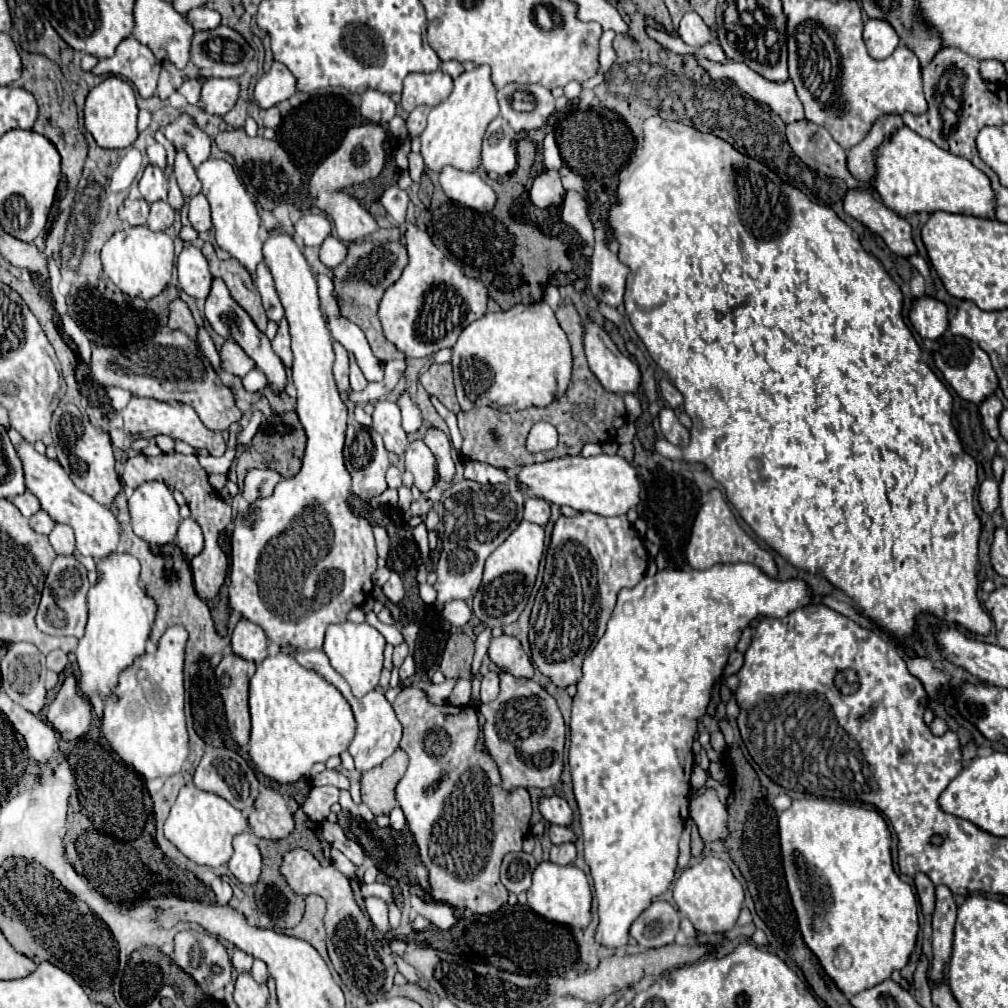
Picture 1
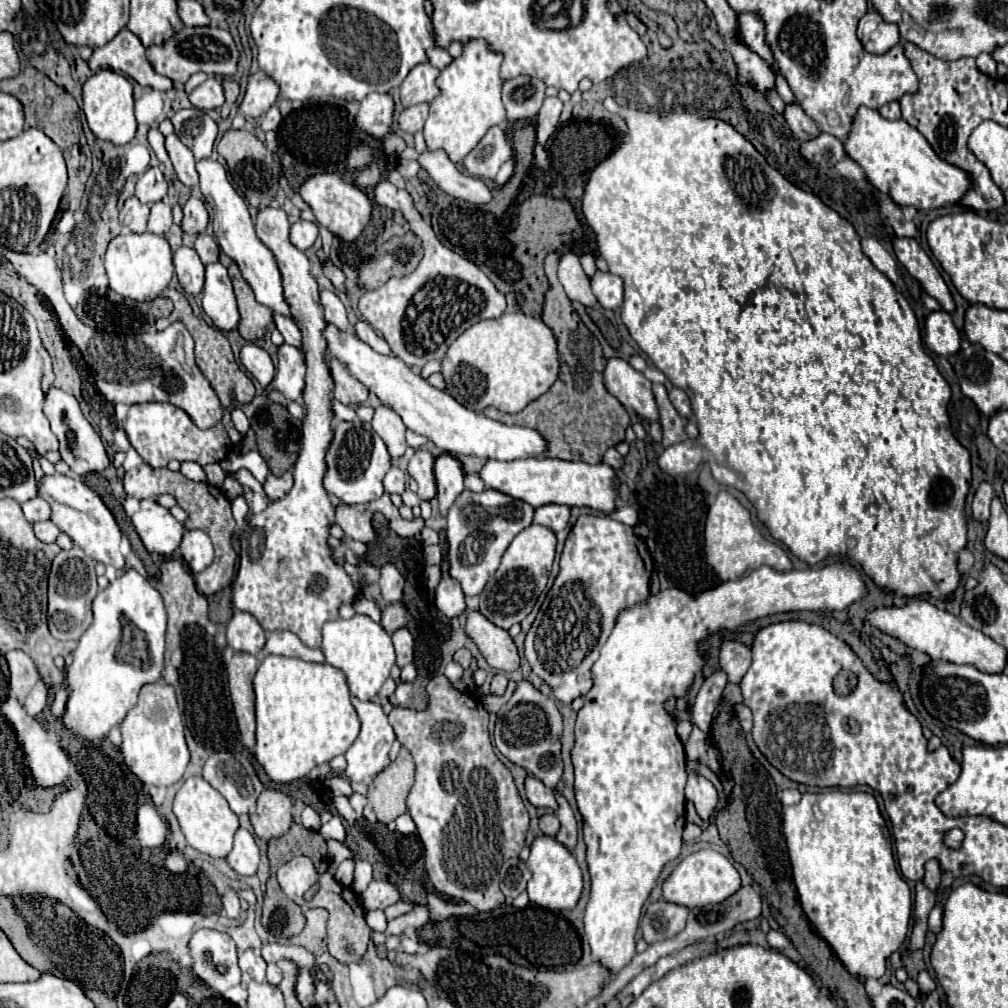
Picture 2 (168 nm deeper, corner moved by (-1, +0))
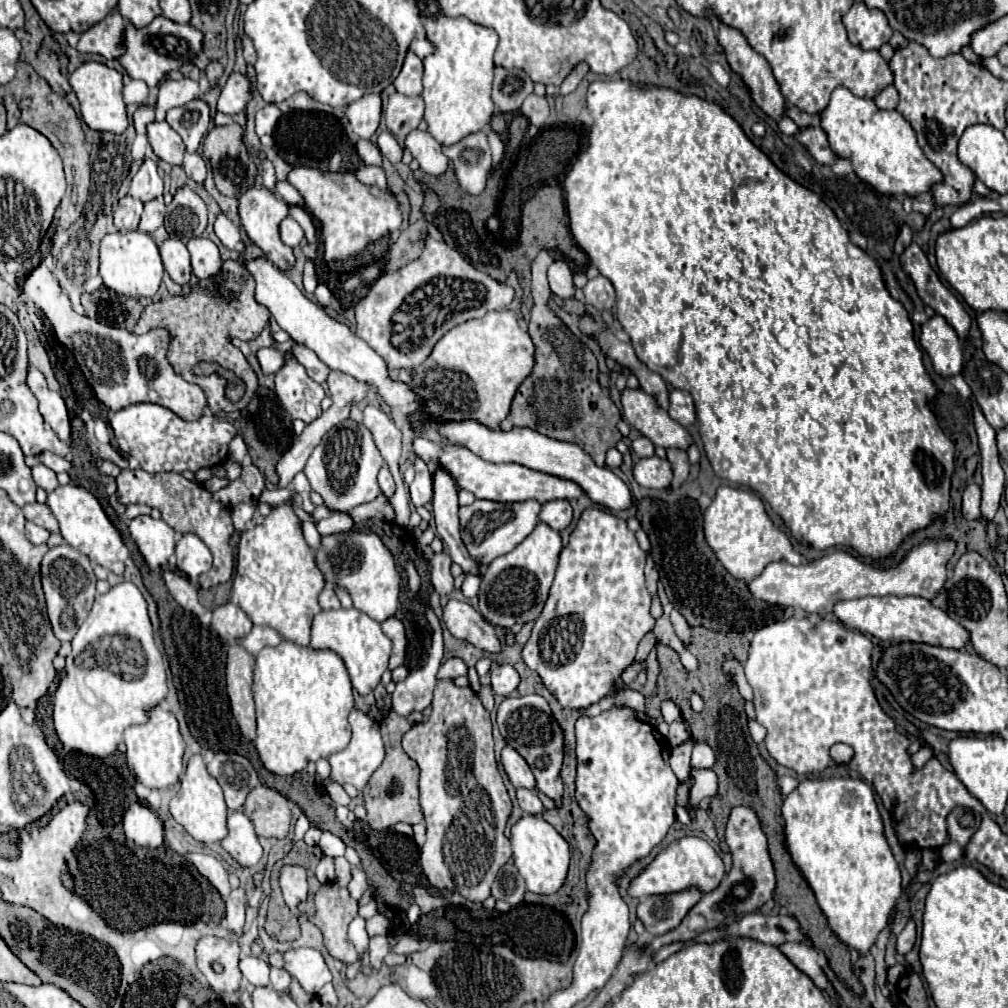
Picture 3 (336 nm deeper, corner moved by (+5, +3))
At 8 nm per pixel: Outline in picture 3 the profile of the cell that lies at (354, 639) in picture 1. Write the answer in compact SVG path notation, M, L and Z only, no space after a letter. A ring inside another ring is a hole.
M338 609L338 611L320 611L312 621L312 649L330 649L338 653L348 669L352 687L360 695L368 695L380 683L382 673L388 669L388 657L392 643L382 633L380 623L370 619L364 611L358 609Z

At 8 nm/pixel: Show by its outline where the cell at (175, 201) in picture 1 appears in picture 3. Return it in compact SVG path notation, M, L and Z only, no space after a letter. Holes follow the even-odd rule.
M138 107L138 111L134 113L134 125L136 125L136 133L146 135L146 125L154 121L154 109L152 107Z

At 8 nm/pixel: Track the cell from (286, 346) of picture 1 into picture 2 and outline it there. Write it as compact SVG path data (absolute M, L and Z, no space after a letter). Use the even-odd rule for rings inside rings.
M290 344L278 348L278 374L272 382L273 390L280 390L286 400L302 402L304 390L304 376L306 376L306 362L300 350Z

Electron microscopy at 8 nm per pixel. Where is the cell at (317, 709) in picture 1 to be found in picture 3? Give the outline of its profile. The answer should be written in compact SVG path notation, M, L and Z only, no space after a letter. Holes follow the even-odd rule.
M282 641L278 647L264 647L256 655L252 691L258 719L258 737L254 745L268 771L276 775L294 775L306 769L308 761L318 761L320 757L342 751L350 741L348 713L354 707L352 683L344 661L334 651L314 651L312 647L300 647L290 641Z

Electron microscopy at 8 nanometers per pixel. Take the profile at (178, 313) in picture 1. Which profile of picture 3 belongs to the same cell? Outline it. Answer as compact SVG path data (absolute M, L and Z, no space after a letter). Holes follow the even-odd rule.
M228 259L228 261L224 261L222 271L216 279L198 281L198 285L192 285L190 294L184 295L184 297L168 295L156 303L150 303L144 309L140 321L136 323L134 333L140 335L140 333L146 333L150 329L166 327L174 335L174 339L170 343L168 359L170 359L174 371L180 373L190 383L196 383L196 375L192 373L192 367L200 361L218 361L224 369L230 369L240 379L244 379L246 381L246 401L230 403L230 401L222 399L224 397L224 379L220 379L218 375L198 377L198 383L200 383L202 391L206 393L208 407L212 409L212 413L218 413L218 411L232 413L232 411L244 409L250 403L250 399L254 397L254 393L258 389L258 379L256 379L256 373L250 369L248 361L244 359L244 355L228 341L234 338L253 340L262 333L268 319L270 319L270 313L266 311L266 307L262 307L254 299L254 281L250 279L244 265L234 261L234 259ZM214 353L218 357L202 357L202 355L214 355Z

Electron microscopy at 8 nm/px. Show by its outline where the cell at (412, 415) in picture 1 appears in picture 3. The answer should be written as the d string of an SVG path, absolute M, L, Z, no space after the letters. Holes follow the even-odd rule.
M416 437L412 443L412 449L424 461L442 463L442 467L454 477L456 485L460 489L474 493L476 499L490 499L490 501L502 501L502 503L534 499L538 503L546 503L546 501L554 501L554 499L568 499L570 501L570 499L578 499L582 495L582 487L570 479L562 479L556 475L534 471L534 469L528 469L528 467L518 465L518 463L486 463L484 459L480 459L478 455L474 455L466 447L454 447L454 445L440 447L440 445L436 445L424 437Z

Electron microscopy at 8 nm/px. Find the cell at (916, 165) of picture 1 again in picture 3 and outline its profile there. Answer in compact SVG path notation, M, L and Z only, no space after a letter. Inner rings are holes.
M846 87L834 89L834 95L832 95L826 111L822 111L822 115L820 115L820 125L828 135L832 151L838 157L852 159L852 167L854 167L856 175L862 181L870 183L880 193L918 197L922 193L928 193L932 189L932 185L942 183L942 179L944 179L940 169L932 161L928 161L926 155L922 153L918 139L916 139L916 131L912 129L912 125L898 111L880 111L872 99L856 97Z

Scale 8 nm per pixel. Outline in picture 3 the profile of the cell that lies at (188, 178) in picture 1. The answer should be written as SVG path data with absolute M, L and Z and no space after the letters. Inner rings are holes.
M154 121L148 125L148 141L150 141L154 153L162 161L182 167L186 147L184 147L180 135L166 121L162 121L162 123Z

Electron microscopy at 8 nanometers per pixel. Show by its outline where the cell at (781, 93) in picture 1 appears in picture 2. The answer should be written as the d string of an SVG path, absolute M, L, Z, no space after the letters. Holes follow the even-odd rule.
M796 102L794 104L786 104L784 118L786 118L792 134L800 142L808 142L808 140L812 140L812 138L816 138L820 134L820 128L816 126L816 122L812 122L812 118L808 118L806 112Z

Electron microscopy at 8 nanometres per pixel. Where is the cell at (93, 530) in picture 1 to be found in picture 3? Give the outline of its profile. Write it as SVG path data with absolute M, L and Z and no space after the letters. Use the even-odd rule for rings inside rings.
M72 483L70 485L60 485L56 491L48 493L46 503L52 509L58 525L60 525L60 533L62 533L62 537L68 545L78 549L92 563L98 563L104 569L108 569L116 575L124 573L124 563L118 559L118 549L122 547L122 537L120 537L118 529L106 517L98 499L90 491L86 491L84 487L72 485Z

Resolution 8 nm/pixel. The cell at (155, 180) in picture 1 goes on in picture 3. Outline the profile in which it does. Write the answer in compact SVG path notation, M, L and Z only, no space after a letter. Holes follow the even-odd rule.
M146 159L142 163L140 171L132 179L130 195L146 203L146 201L152 201L152 199L162 199L162 189L164 189L164 181L158 175L156 163L152 159Z

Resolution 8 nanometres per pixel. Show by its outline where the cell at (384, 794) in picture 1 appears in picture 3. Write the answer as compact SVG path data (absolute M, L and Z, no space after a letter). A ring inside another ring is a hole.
M390 711L382 719L382 739L386 745L386 759L384 763L374 771L368 785L364 787L364 805L368 811L368 823L372 829L388 829L398 821L404 823L420 823L422 811L418 805L418 765L404 753L400 739L402 735L412 727L408 719L398 717L394 711Z

